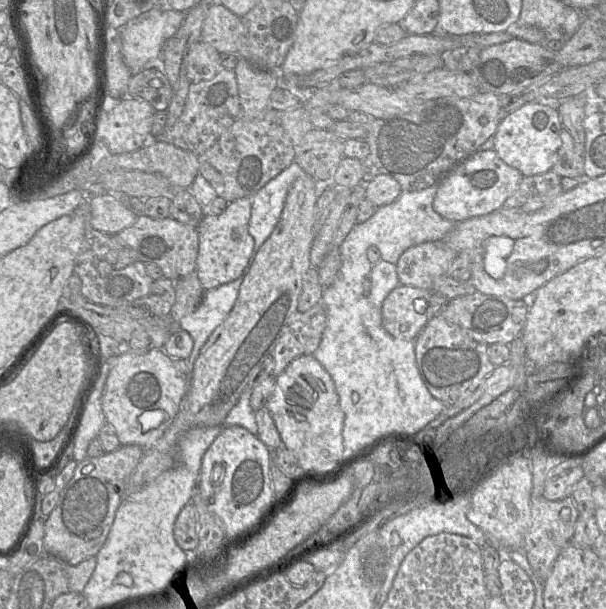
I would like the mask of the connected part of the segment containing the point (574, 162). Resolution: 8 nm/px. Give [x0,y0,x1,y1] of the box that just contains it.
[551,126,584,181]

